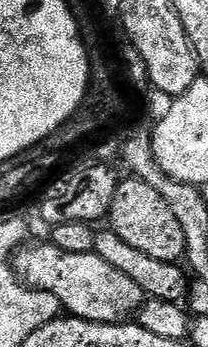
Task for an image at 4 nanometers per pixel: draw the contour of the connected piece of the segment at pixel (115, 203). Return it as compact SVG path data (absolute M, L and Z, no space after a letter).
M137 179L119 180L116 195L112 199L112 207L108 214L109 228L114 230L128 247L136 247L136 251L144 251L144 255L152 255L152 259L181 262L186 256L186 235L188 230L180 227L176 215L172 215L172 207L148 183Z

